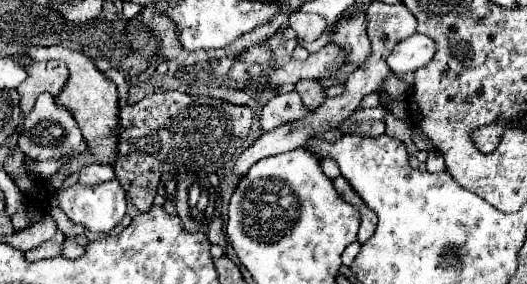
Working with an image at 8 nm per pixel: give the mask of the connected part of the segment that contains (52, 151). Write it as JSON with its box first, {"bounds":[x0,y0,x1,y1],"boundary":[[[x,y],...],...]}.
{"bounds":[18,94,86,160],"boundary":[[[40,94],[34,104],[34,110],[26,116],[22,124],[18,146],[24,152],[24,156],[32,160],[74,160],[86,150],[86,140],[80,128],[76,126],[76,120],[68,114],[68,110],[56,106],[52,94]]]}

